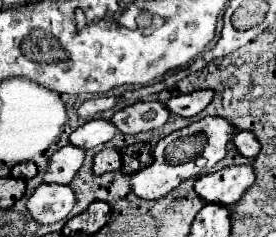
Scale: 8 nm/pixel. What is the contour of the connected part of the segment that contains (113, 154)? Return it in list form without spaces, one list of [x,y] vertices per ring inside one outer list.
[[[117,148],[101,150],[93,160],[93,172],[95,174],[105,174],[105,172],[119,170],[119,168],[121,168],[121,154]]]

